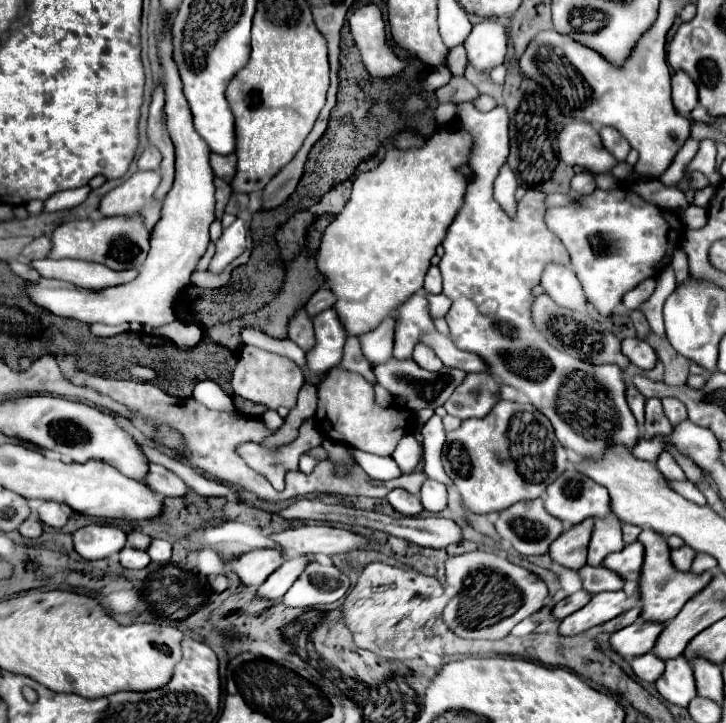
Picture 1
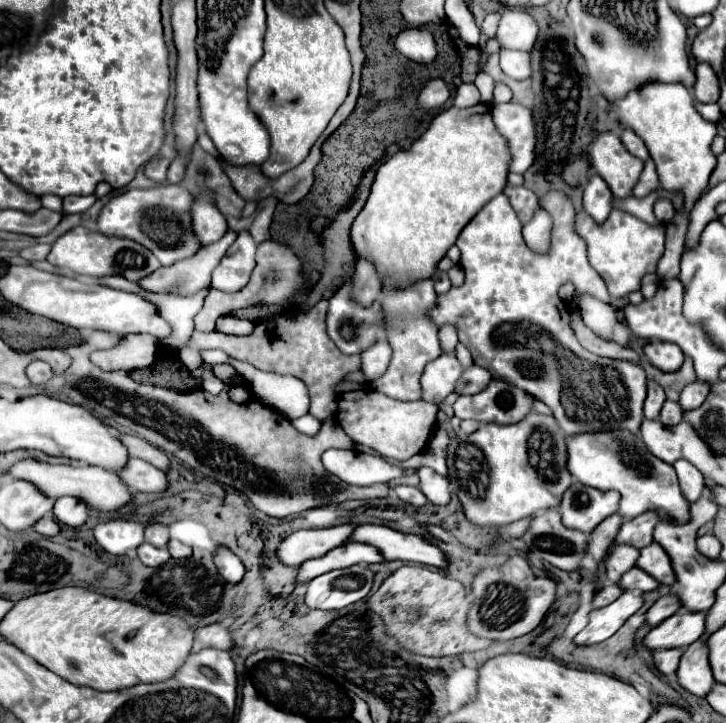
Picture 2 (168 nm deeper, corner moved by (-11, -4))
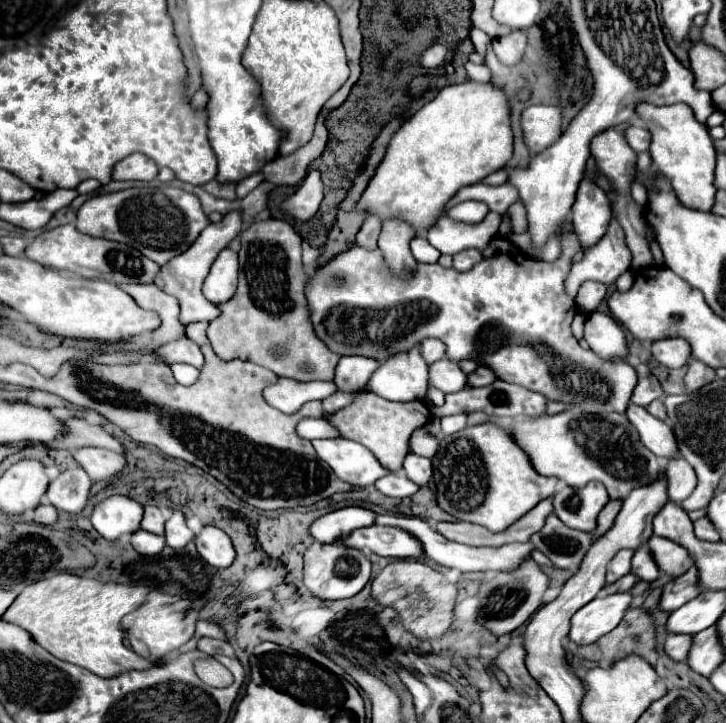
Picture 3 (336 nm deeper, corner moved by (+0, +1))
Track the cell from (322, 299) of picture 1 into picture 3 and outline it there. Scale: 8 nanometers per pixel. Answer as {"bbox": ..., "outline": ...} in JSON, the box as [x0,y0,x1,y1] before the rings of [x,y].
{"bbox":[356,216,382,250],"outline":[[[368,216],[368,218],[364,220],[360,232],[356,234],[356,244],[358,244],[358,246],[364,246],[366,250],[374,250],[380,230],[382,230],[380,220],[378,220],[376,216]]]}

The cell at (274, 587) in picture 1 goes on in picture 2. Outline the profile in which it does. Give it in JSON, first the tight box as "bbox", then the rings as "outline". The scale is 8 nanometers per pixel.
{"bbox":[299,543,387,583],"outline":[[[345,543],[341,547],[331,549],[327,555],[317,557],[317,559],[309,559],[307,563],[301,565],[299,569],[299,583],[311,581],[315,575],[333,571],[333,569],[343,569],[343,567],[351,567],[351,565],[359,565],[359,563],[385,563],[387,559],[383,557],[383,553],[369,545],[369,543]]]}

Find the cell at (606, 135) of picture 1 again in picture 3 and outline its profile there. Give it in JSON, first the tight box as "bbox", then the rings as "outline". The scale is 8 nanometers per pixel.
{"bbox":[624,126,650,152],"outline":[[[628,126],[624,130],[624,138],[634,152],[646,152],[650,146],[650,132],[642,126]]]}

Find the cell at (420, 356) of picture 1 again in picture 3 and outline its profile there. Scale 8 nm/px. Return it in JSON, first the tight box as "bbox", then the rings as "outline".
{"bbox":[428,358,466,394],"outline":[[[442,358],[428,368],[428,382],[430,386],[448,394],[466,386],[466,374],[458,368],[456,362],[452,362],[450,358]]]}

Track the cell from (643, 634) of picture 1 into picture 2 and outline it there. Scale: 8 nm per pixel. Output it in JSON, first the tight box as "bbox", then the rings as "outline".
{"bbox":[645,611,705,651],"outline":[[[679,611],[665,619],[661,625],[653,627],[651,633],[645,637],[645,645],[653,651],[657,649],[673,649],[673,647],[687,647],[695,643],[705,631],[705,613],[693,611]]]}

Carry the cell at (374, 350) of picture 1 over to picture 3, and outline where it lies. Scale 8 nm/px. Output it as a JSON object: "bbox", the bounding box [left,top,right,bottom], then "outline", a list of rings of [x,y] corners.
{"bbox":[336,356,380,392],"outline":[[[342,356],[336,366],[336,386],[342,392],[358,392],[366,386],[370,374],[376,370],[380,362],[374,358],[360,358],[360,356]]]}

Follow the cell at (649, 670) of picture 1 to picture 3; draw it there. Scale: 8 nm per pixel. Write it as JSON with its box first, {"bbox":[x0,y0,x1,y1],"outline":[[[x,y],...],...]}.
{"bbox":[664,634,692,662],"outline":[[[668,634],[666,642],[664,642],[664,654],[672,660],[678,660],[682,662],[688,654],[688,648],[690,648],[690,642],[692,642],[692,636],[686,636],[686,634]]]}

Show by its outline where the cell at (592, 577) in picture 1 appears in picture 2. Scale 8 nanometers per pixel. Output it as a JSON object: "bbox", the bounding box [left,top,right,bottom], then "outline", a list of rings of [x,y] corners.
{"bbox":[619,567,659,591],"outline":[[[633,567],[631,571],[627,571],[623,575],[623,579],[619,581],[621,587],[629,589],[629,591],[653,591],[659,587],[659,581],[653,579],[649,573],[645,573],[639,567]]]}

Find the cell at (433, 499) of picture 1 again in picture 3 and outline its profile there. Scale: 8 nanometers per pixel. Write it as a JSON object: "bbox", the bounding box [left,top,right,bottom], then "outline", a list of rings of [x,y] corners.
{"bbox":[404,452,432,486],"outline":[[[412,452],[404,460],[404,470],[406,470],[406,476],[412,482],[416,482],[418,486],[426,486],[432,478],[432,462],[428,458],[416,456]]]}

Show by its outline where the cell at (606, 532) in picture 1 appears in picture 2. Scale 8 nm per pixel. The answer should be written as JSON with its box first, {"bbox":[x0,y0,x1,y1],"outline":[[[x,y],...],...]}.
{"bbox":[607,545,639,583],"outline":[[[619,545],[611,551],[609,561],[607,561],[607,579],[613,583],[619,583],[621,575],[629,571],[639,559],[639,549],[633,545]]]}

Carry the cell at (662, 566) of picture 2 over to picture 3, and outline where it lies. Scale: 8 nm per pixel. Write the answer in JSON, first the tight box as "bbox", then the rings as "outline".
{"bbox":[646,536,692,578],"outline":[[[652,536],[648,542],[646,542],[646,548],[652,552],[652,558],[656,562],[656,566],[672,576],[672,578],[678,578],[682,576],[690,566],[692,566],[692,560],[690,560],[690,554],[688,550],[684,550],[682,546],[670,542],[668,538],[660,538],[660,536]]]}

